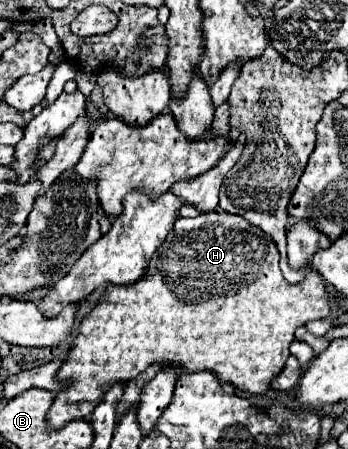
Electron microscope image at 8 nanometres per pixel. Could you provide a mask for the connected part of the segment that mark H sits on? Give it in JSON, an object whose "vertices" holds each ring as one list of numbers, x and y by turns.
{"vertices":[[217,210,207,216,177,218,173,230,149,260,141,280,123,288,111,286,97,308,81,322,79,334,57,372,57,380,67,382,67,388,55,394,55,402,47,412,47,430,59,430,79,418,89,420,113,384,127,384,151,364,179,372,209,370,221,384,231,384,253,396,265,394,285,368,295,330,309,320,327,318,331,312,329,292,321,276,309,266,305,270,307,278,301,284,289,284,279,270,275,242,257,230,245,232,239,216]]}

